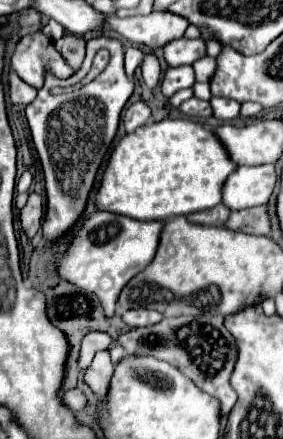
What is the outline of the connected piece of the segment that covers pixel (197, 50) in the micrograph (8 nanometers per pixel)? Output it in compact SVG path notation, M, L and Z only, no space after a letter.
M178 39L168 43L164 49L164 59L170 67L180 67L180 65L192 65L200 57L206 55L206 41L204 39Z

